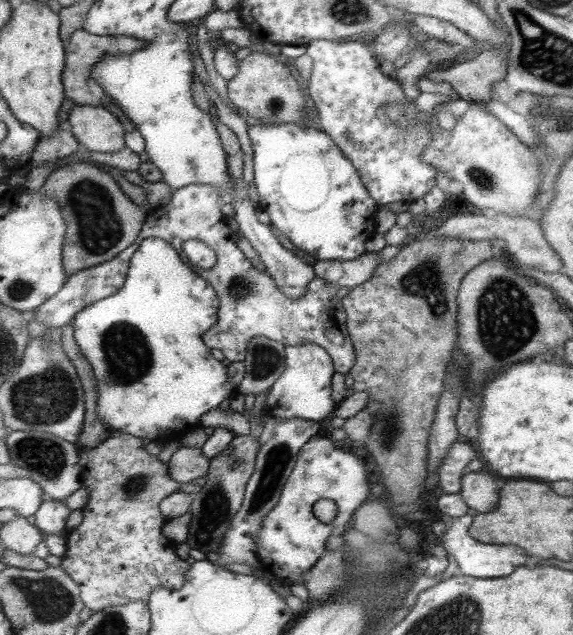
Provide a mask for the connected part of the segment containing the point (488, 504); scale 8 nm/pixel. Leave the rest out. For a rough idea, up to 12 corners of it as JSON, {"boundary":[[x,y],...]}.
{"boundary":[[469,471],[459,494],[469,508],[493,512],[506,477]]}

